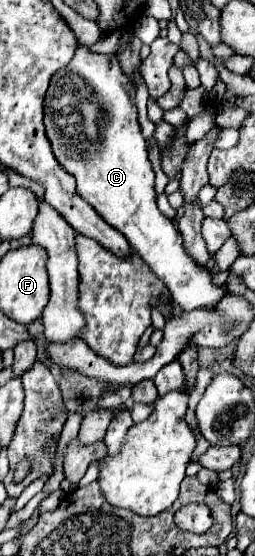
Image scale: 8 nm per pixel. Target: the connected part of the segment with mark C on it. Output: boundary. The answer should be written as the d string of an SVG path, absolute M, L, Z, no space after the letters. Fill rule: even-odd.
M80 44L76 48L74 58L68 62L64 70L58 70L52 80L50 88L44 98L44 126L48 140L52 142L52 150L60 166L76 178L78 194L118 232L122 232L128 244L142 256L142 260L152 268L152 272L166 282L172 292L172 300L182 306L182 310L194 310L200 306L216 306L224 296L222 286L214 286L210 282L210 272L198 266L182 248L182 236L174 230L172 220L166 218L156 206L156 192L154 192L154 170L148 160L146 140L142 138L140 124L138 124L138 110L134 104L136 88L132 80L122 72L116 56L108 54L94 54L90 46ZM88 118L98 122L98 136L70 136L68 126L86 126Z

